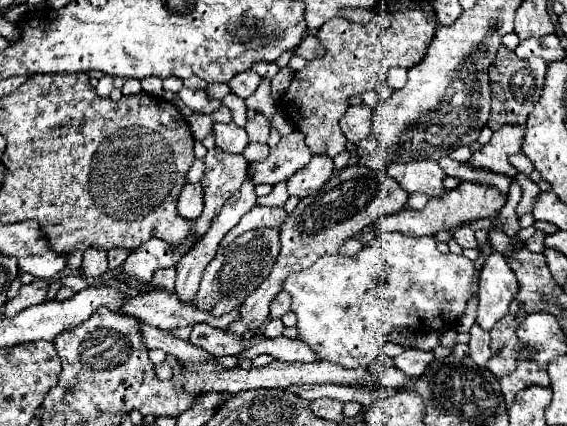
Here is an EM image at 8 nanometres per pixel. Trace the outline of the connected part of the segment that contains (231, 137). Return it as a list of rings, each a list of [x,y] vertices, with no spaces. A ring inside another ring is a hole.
[[[215,123],[215,135],[217,135],[217,147],[223,147],[229,153],[243,153],[249,139],[243,127],[237,127],[235,123]]]

